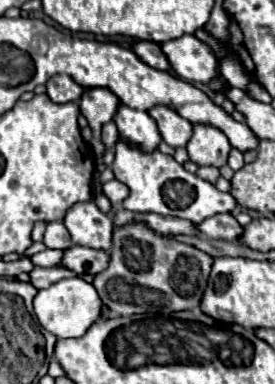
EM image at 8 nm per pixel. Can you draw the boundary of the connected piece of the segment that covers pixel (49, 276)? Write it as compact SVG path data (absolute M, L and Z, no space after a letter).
M34 267L32 273L30 273L30 283L36 287L36 289L46 289L50 287L52 283L60 281L62 277L68 277L68 269L64 267L52 267L52 269L42 269L42 267Z

